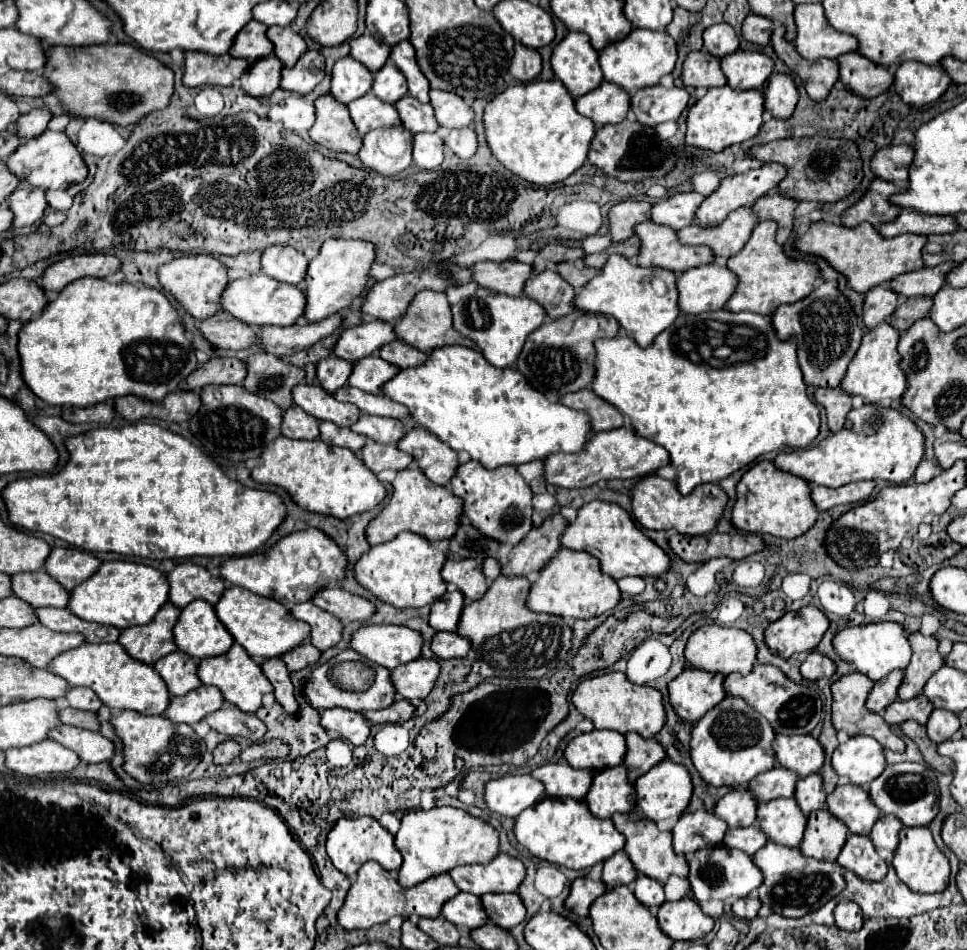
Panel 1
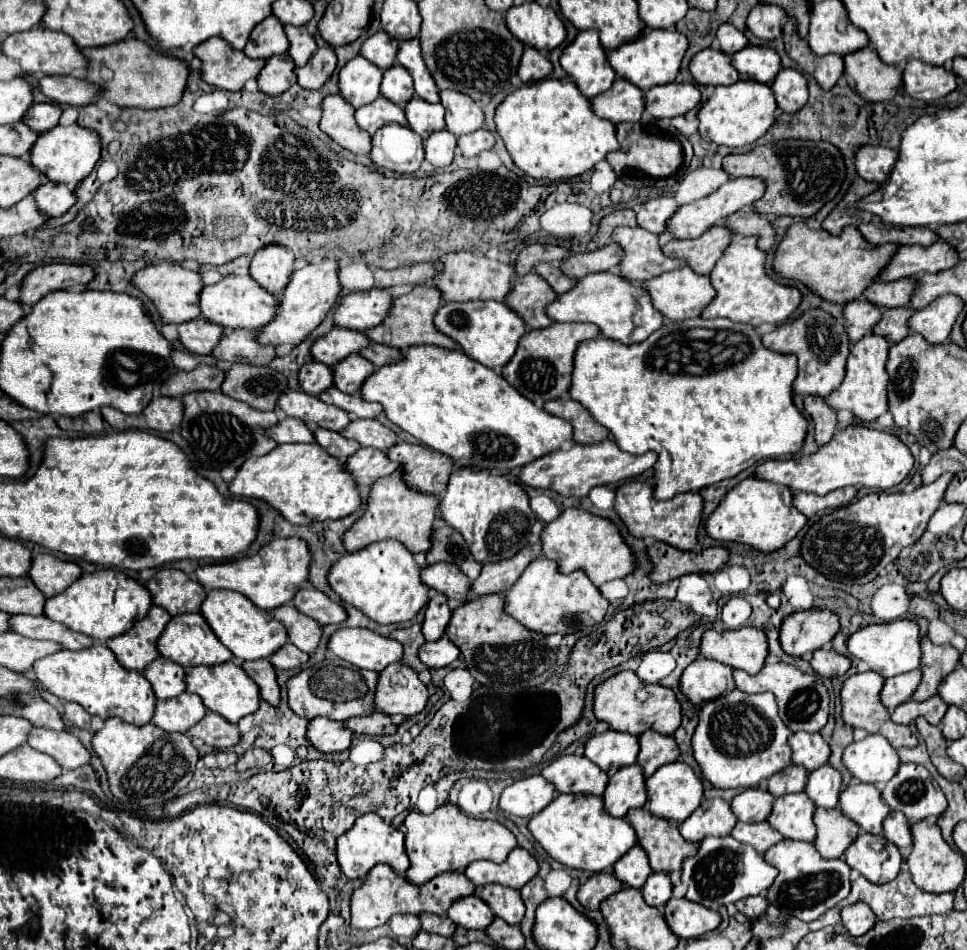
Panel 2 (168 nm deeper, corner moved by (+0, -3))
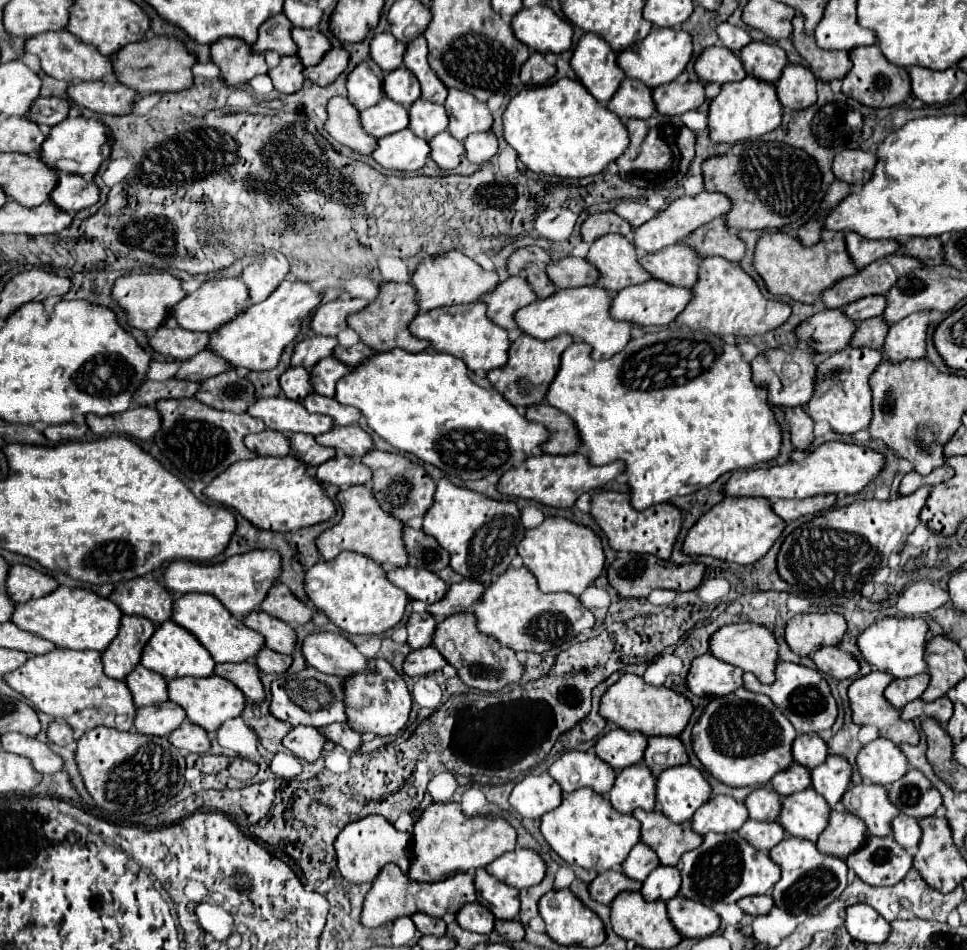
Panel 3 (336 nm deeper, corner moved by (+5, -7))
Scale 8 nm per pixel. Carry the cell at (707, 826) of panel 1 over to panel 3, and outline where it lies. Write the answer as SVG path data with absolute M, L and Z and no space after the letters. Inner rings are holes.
M714 796L692 816L692 828L700 836L708 832L736 832L748 818L746 806L732 796Z

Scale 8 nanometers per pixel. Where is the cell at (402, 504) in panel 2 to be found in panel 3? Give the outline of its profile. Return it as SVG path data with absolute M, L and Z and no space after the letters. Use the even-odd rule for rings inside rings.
M350 486L348 490L342 490L338 494L340 506L344 510L342 520L332 526L330 530L322 532L316 540L318 550L322 552L324 560L332 560L342 550L354 550L364 556L374 558L386 568L392 566L408 566L406 548L402 544L402 520L394 520L394 516L388 516L388 512L382 512L378 500L374 500L374 492L370 486Z

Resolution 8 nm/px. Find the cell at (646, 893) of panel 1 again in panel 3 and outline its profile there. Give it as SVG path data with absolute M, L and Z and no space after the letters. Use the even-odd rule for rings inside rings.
M658 866L654 872L650 872L650 876L644 880L640 894L648 900L670 900L678 894L680 890L680 872L678 868L670 868L670 866Z

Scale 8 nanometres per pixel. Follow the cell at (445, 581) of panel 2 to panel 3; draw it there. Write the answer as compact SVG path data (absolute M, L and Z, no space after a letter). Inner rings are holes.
M392 568L388 570L388 580L404 588L412 600L424 600L426 604L442 600L448 590L448 584L438 574L418 568Z

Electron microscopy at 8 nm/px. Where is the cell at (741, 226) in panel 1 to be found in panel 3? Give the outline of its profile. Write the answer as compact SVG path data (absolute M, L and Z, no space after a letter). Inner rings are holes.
M680 242L668 246L656 254L640 252L640 264L658 280L670 282L674 286L692 288L694 280L698 280L700 268L698 256L694 256L694 248Z

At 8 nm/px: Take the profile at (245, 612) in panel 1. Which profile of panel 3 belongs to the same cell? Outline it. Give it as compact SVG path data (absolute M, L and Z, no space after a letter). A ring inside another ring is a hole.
M210 594L180 596L174 604L172 620L176 624L180 624L182 628L190 630L200 640L200 644L214 656L216 662L254 660L258 656L258 652L266 646L266 640L262 640L262 636L258 636L258 632L254 632L252 628L246 628L246 624L242 624L238 618L234 618L230 614L230 610L226 606L222 606L222 602Z

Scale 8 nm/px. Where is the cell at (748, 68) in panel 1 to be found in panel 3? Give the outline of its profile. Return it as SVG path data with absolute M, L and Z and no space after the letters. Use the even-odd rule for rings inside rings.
M750 42L738 52L748 76L762 82L776 82L786 66L786 54L782 48L766 42Z

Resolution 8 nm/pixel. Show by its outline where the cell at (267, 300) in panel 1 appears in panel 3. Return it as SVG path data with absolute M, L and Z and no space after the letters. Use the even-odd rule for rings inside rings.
M220 278L220 280L208 280L204 282L196 292L188 294L184 300L180 300L174 306L172 316L180 322L186 330L202 330L202 332L216 332L222 324L234 320L234 316L242 314L248 308L248 288L242 280L234 278ZM236 308L236 312L234 312Z

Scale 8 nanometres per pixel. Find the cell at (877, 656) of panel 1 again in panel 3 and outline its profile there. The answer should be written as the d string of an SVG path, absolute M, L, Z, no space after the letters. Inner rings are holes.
M884 618L872 624L858 636L858 648L862 658L872 666L872 670L888 672L894 678L910 678L926 672L924 644L926 644L928 624L922 618Z

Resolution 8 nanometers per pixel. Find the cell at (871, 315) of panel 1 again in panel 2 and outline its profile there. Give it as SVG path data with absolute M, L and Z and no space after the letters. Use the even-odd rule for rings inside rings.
M853 300L843 306L843 316L849 340L857 342L881 320L881 310L875 308L875 304L865 304L865 300Z

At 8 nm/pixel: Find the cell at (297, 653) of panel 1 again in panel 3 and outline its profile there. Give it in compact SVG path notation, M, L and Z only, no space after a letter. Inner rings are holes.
M264 648L264 650L256 656L254 662L256 662L256 666L260 668L260 672L284 674L284 672L292 666L292 656L280 654L280 652L272 652L272 650Z

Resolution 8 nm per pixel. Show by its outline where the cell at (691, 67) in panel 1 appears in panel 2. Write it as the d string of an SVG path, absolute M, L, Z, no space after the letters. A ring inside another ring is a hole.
M705 48L697 52L689 64L689 70L695 82L701 86L709 86L709 84L729 86L739 80L739 72L733 68L731 58L715 48Z

